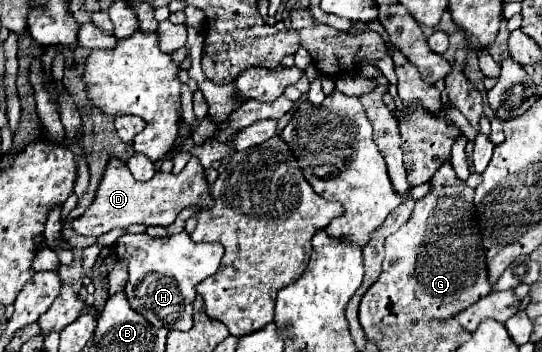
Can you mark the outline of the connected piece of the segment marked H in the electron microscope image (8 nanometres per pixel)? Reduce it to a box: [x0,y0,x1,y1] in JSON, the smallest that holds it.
[118,232,224,330]

